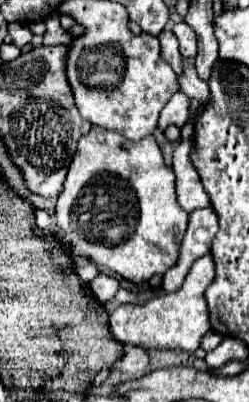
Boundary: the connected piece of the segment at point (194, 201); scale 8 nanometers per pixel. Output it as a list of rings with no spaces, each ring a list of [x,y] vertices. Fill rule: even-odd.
[[[193,137],[177,143],[173,151],[173,171],[177,175],[177,199],[187,213],[211,205],[209,195],[205,193],[205,187],[201,183],[201,177],[191,163],[189,157],[191,149],[193,149]]]

